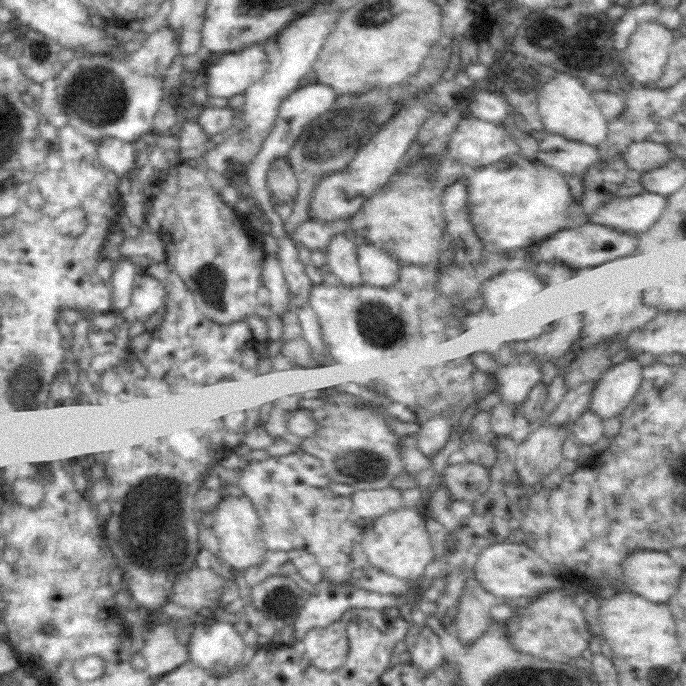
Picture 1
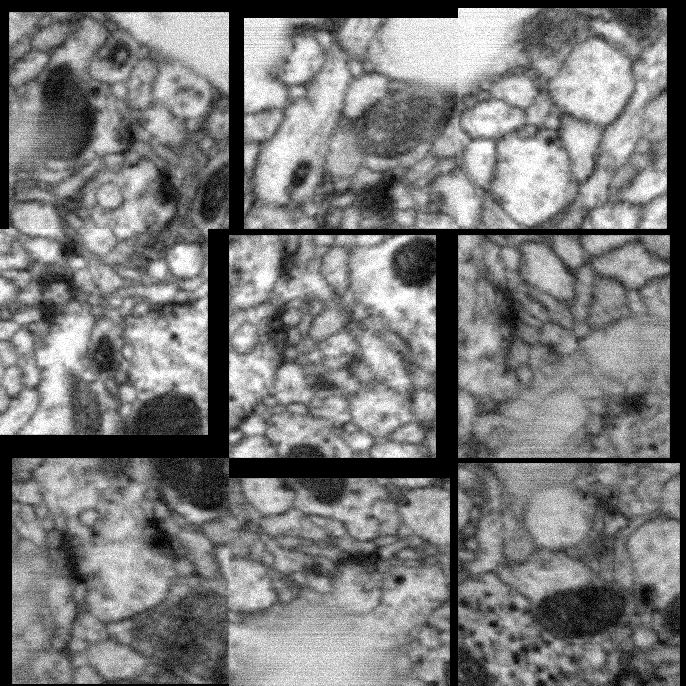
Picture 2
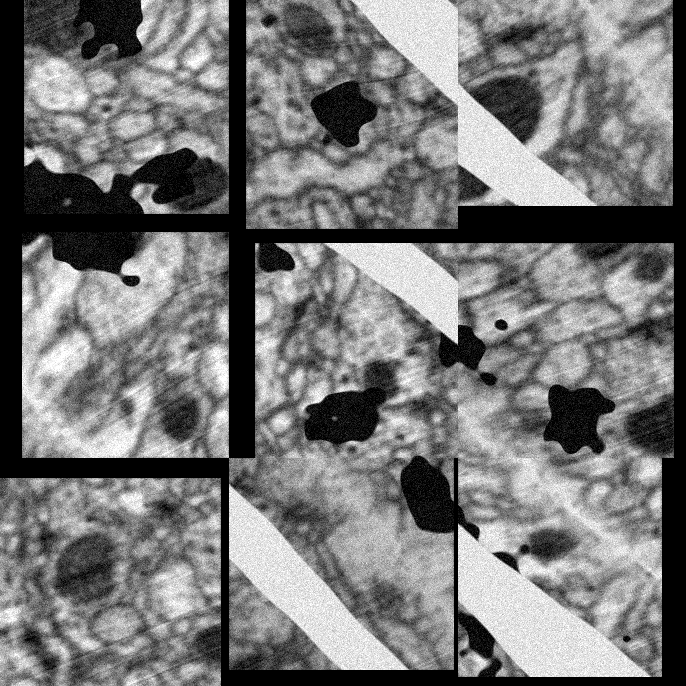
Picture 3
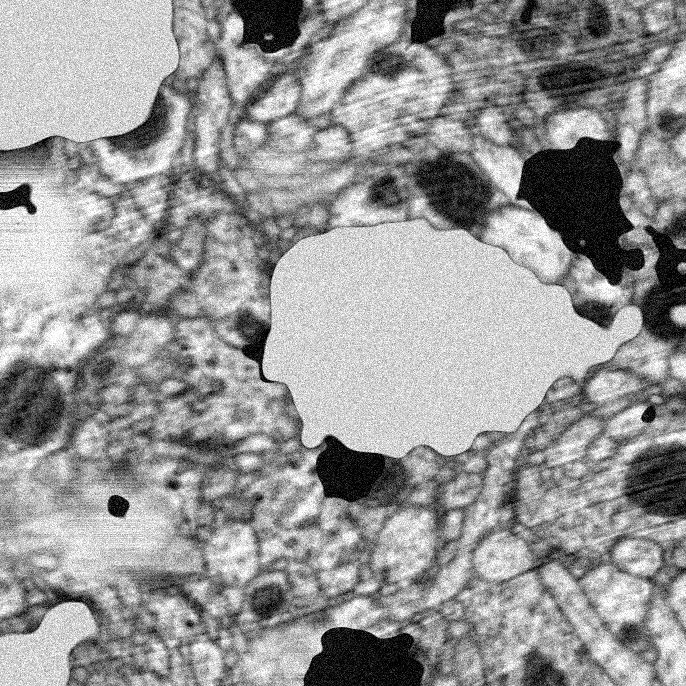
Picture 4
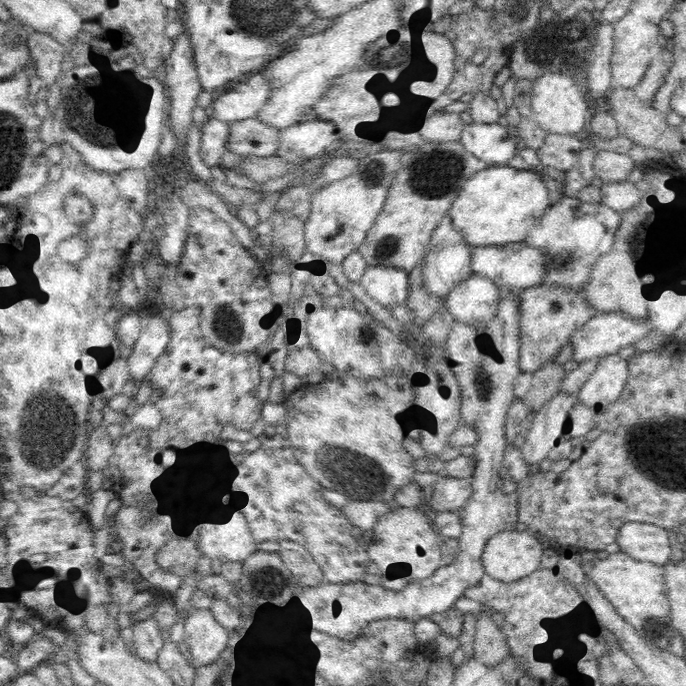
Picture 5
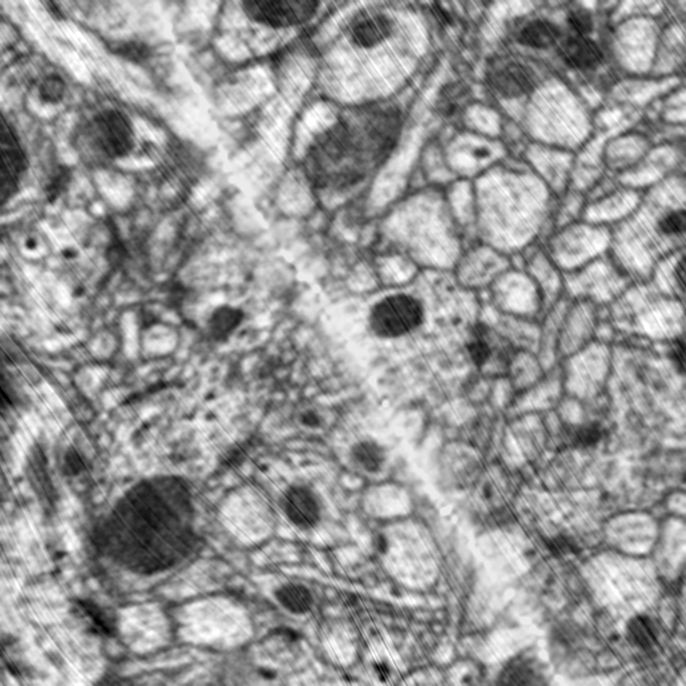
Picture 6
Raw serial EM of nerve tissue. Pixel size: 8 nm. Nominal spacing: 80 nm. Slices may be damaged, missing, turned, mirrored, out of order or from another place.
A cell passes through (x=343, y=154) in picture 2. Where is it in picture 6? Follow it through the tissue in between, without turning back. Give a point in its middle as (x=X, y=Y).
(x=296, y=198)

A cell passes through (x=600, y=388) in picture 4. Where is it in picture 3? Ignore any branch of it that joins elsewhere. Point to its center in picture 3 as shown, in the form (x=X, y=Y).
(x=577, y=317)

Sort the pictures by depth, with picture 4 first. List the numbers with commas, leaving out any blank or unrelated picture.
4, 5, 3, 1, 6, 2

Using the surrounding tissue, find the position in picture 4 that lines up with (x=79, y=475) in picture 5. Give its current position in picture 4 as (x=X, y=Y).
(x=68, y=456)

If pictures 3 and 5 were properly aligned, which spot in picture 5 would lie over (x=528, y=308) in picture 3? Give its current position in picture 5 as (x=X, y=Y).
(x=583, y=307)

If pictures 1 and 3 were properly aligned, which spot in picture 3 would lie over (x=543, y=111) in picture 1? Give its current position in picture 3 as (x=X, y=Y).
(x=33, y=95)

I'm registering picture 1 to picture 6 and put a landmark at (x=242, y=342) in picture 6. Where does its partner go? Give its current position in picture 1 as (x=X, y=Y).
(x=228, y=301)

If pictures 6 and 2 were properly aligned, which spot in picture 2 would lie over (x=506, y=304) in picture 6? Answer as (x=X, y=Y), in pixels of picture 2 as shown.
(x=526, y=274)

